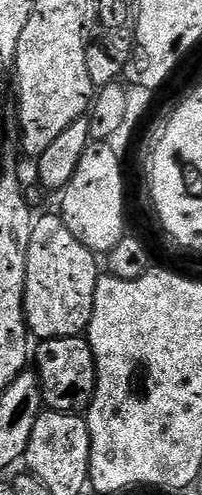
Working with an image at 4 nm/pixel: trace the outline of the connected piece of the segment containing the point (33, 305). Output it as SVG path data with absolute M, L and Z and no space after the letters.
M38 215L31 230L31 246L27 246L27 290L25 291L25 321L30 333L38 341L54 340L55 338L71 338L88 333L89 323L93 317L95 302L95 286L99 269L98 257L61 220L60 215Z

